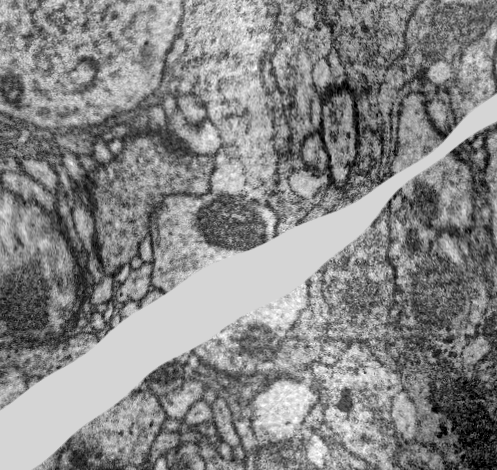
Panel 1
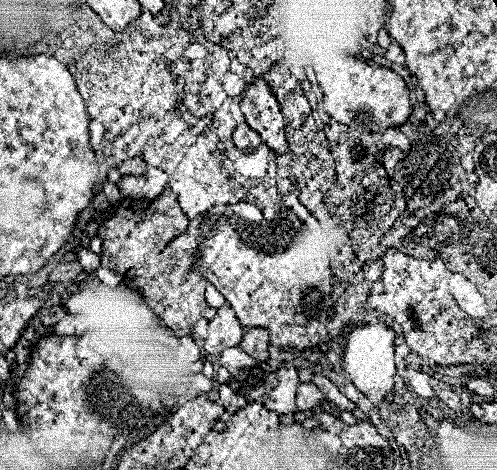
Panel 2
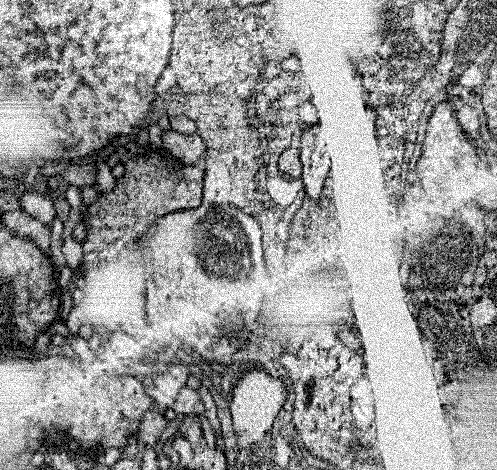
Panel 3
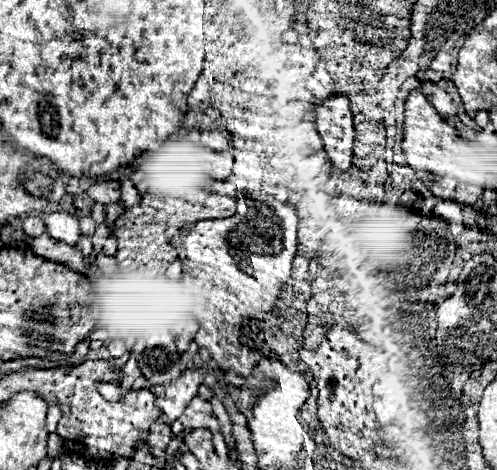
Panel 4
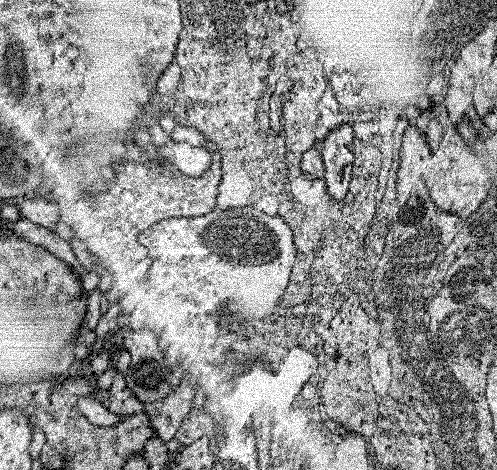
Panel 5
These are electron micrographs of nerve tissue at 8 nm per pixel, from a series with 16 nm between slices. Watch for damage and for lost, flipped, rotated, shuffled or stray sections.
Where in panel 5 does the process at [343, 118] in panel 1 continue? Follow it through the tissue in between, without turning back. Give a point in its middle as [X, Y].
[338, 154]

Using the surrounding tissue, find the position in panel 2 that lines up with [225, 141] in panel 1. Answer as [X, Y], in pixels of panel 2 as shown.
[171, 172]

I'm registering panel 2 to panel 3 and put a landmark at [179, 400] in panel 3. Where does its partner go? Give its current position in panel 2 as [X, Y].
[299, 400]

